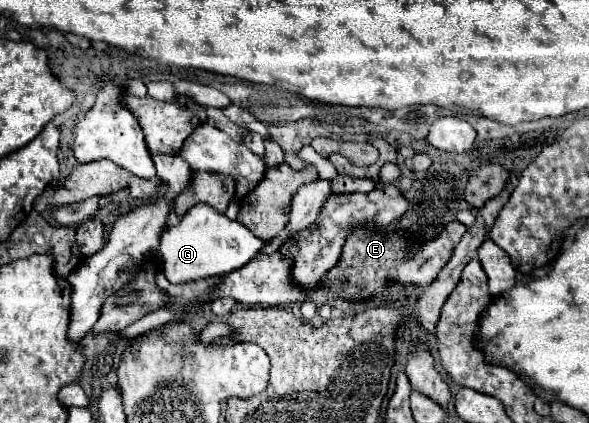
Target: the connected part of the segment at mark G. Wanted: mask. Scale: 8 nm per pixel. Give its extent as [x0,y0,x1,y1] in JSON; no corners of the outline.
[158,202,268,284]

